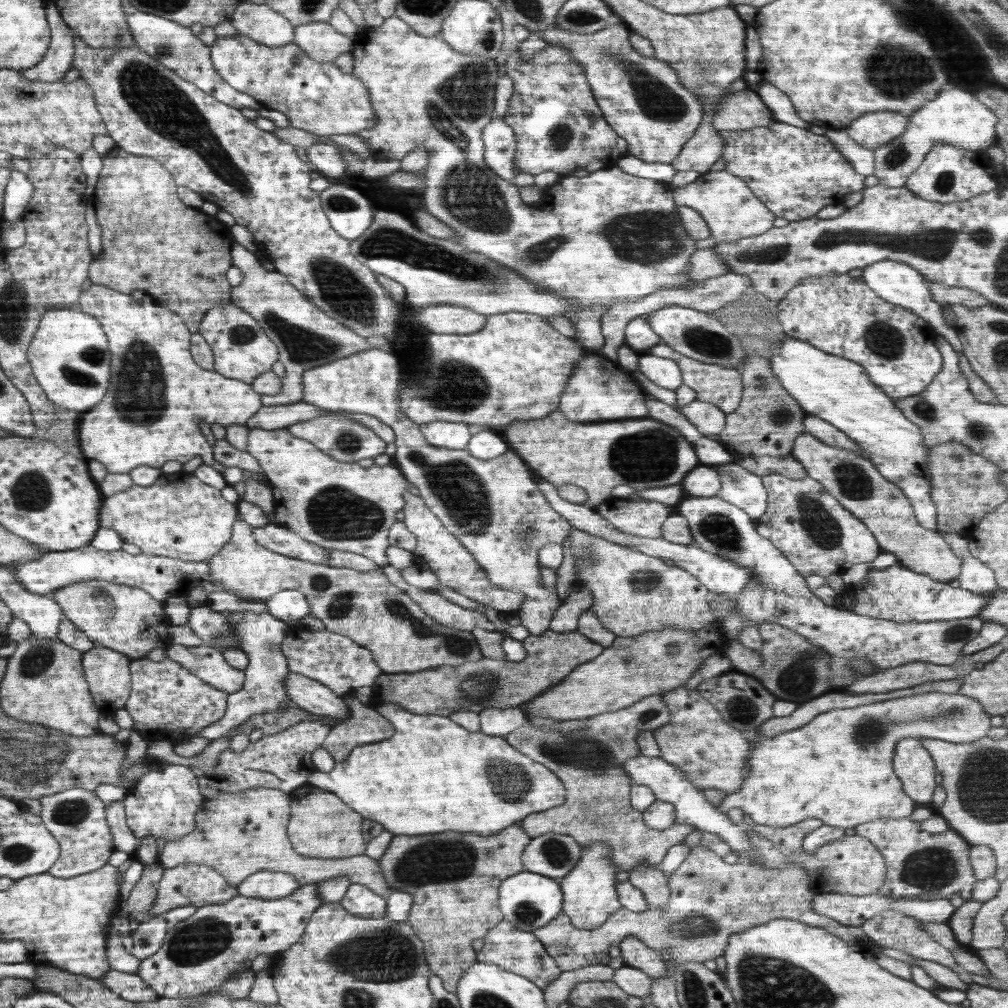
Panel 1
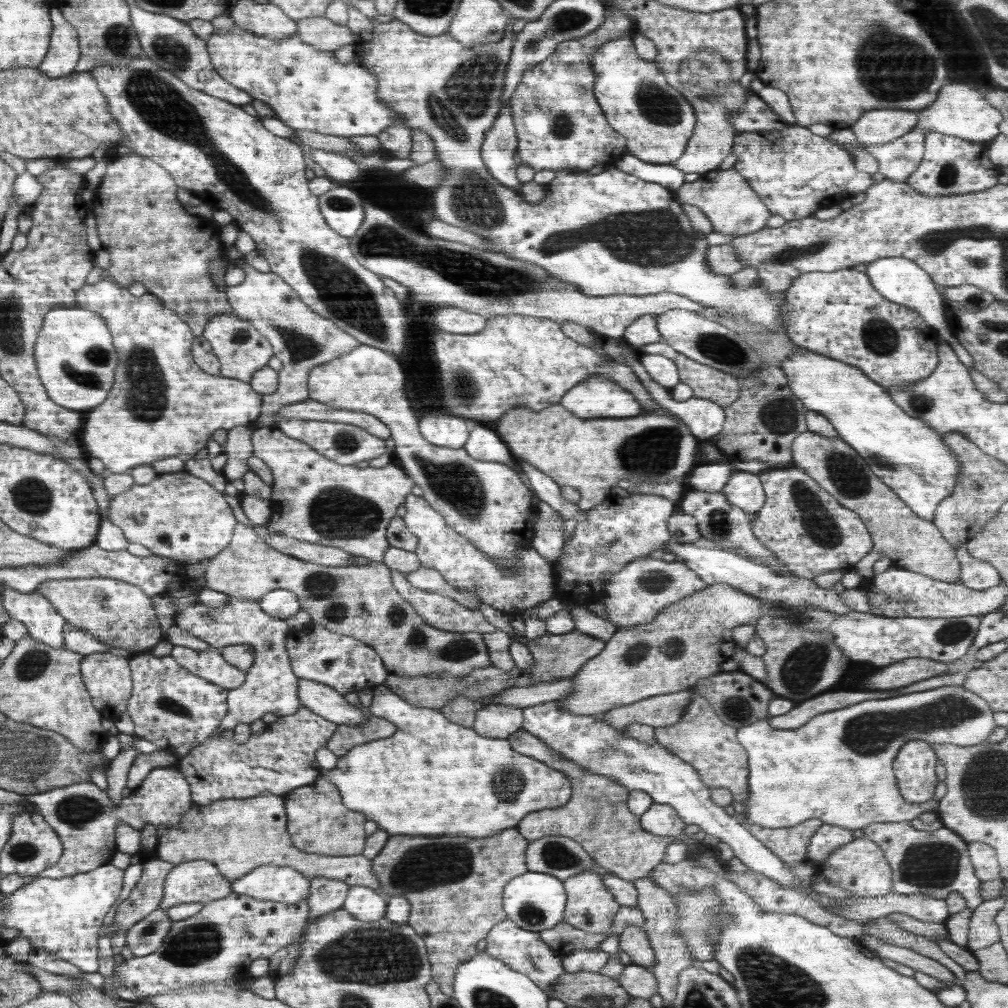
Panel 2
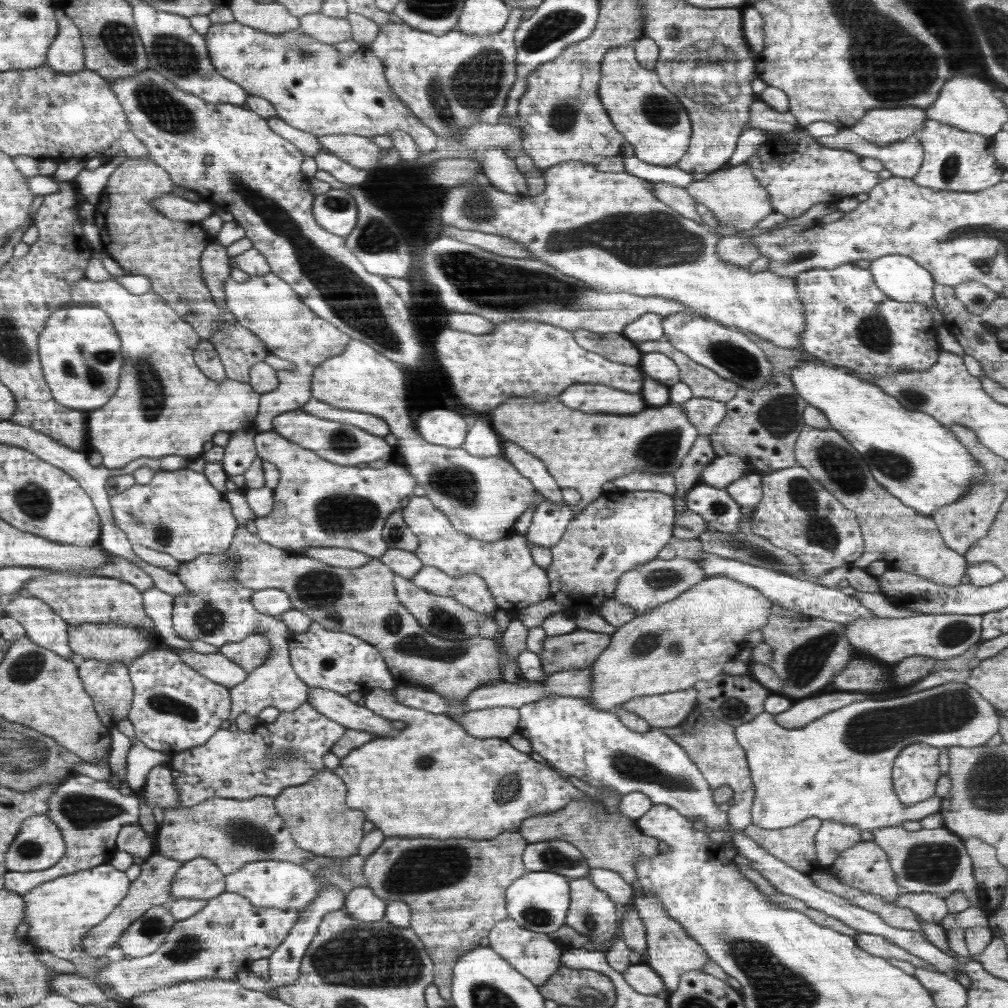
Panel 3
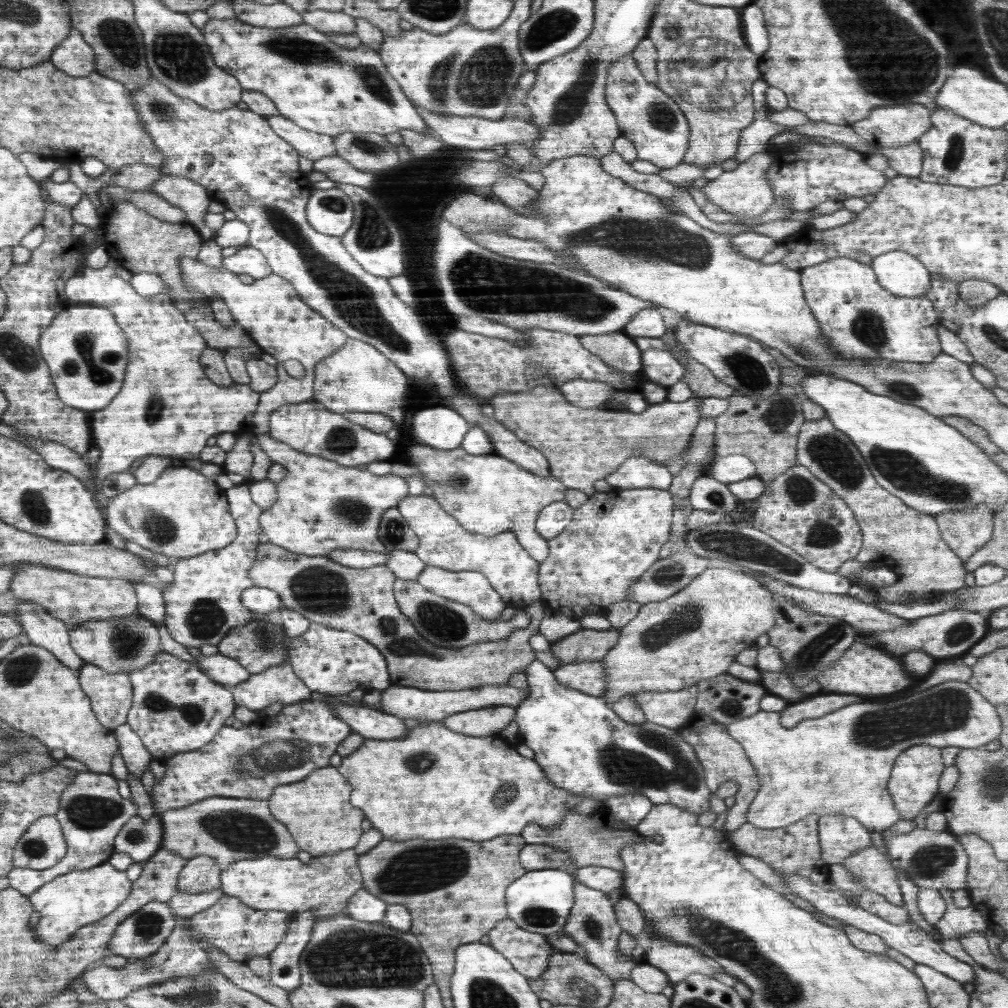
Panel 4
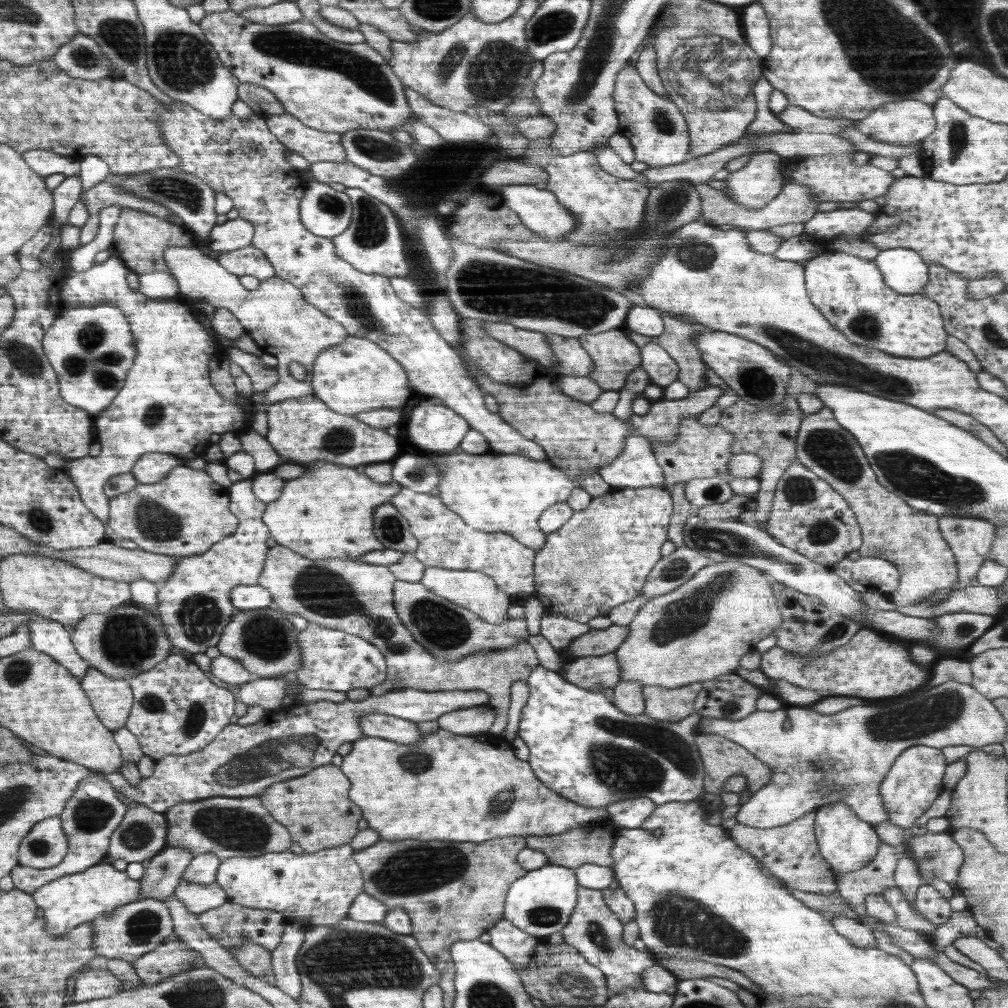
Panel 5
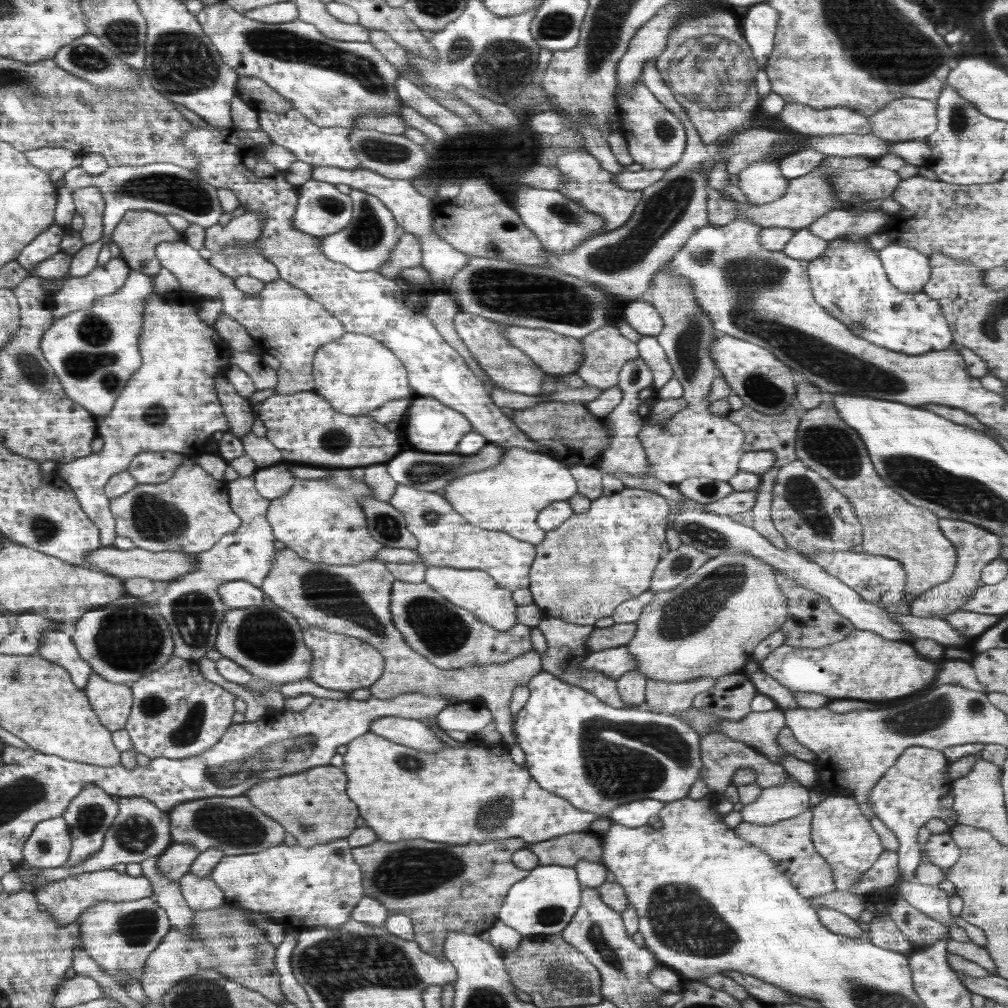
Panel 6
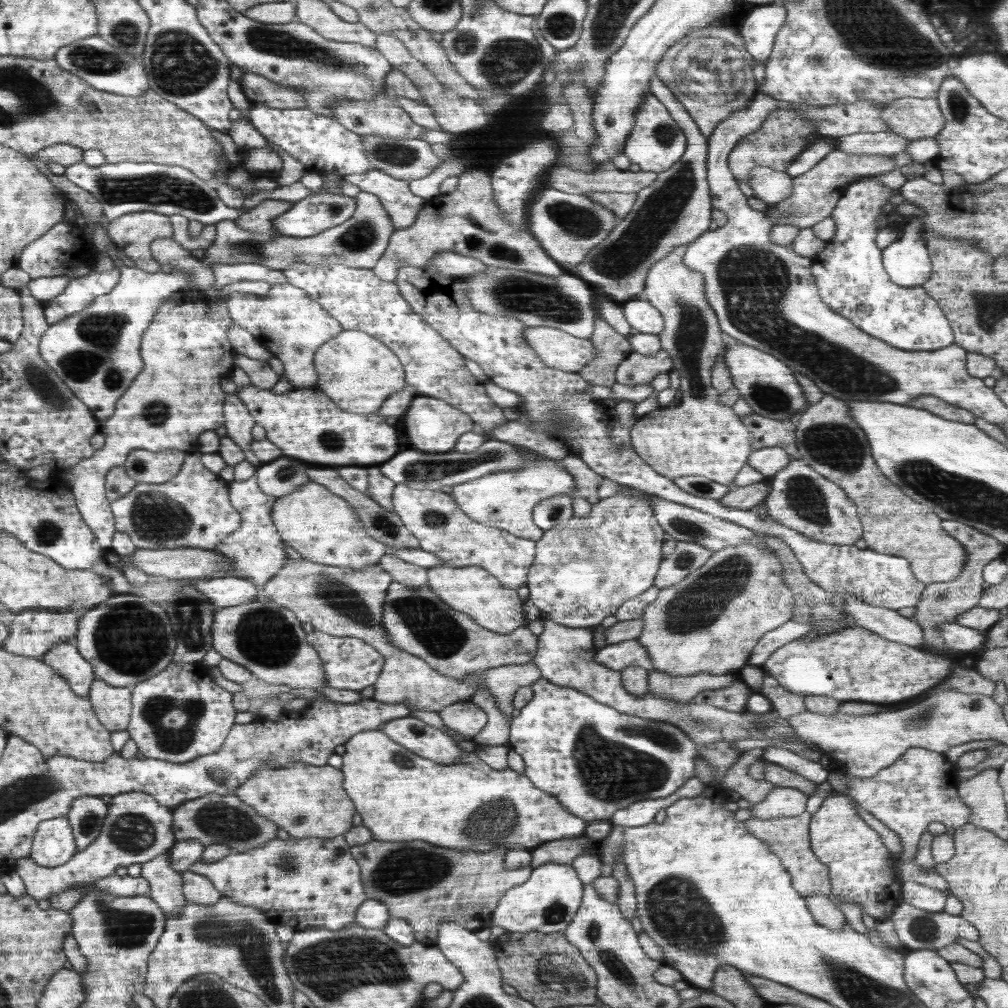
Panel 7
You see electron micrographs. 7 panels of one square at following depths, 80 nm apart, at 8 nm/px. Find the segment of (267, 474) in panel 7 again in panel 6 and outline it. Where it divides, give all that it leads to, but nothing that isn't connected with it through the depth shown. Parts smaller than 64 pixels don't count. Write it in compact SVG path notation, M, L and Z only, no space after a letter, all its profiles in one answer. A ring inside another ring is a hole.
M289 462L258 468L253 475L256 479L257 490L264 498L274 499L284 496L294 486L295 476L291 473Z

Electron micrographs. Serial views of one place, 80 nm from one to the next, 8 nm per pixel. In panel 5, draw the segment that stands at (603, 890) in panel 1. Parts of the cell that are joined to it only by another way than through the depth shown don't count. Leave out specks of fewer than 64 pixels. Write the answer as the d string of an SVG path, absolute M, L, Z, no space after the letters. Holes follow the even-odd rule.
M578 886L578 903L571 914L568 924L561 930L563 942L573 946L582 956L596 968L600 969L606 979L606 988L609 997L616 997L627 988L641 988L643 982L641 974L647 968L656 964L654 956L648 950L641 952L633 945L626 944L623 939L623 922L609 909L604 901L602 891Z

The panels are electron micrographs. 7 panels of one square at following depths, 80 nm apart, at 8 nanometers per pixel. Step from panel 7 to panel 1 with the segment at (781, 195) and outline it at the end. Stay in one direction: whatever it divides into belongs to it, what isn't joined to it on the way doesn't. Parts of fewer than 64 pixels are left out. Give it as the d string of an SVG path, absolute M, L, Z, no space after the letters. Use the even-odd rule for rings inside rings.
M714 168L701 173L694 182L680 188L673 188L673 197L678 207L693 208L702 215L717 244L764 234L774 227L773 222L777 218L761 200L758 200L743 178L734 176L726 169Z

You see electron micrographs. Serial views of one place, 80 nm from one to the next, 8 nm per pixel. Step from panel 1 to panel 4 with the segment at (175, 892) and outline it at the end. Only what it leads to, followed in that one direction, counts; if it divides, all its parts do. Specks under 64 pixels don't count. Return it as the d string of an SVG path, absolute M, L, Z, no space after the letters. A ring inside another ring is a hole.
M201 855L188 859L181 870L177 892L202 893L220 890L221 868L212 857Z

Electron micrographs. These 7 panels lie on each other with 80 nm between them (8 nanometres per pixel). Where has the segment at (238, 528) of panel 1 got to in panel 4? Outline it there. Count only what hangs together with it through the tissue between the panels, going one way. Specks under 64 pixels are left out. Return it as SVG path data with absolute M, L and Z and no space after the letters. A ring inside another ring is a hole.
M259 542L257 561L253 563L249 575L253 579L254 586L277 591L286 608L299 612L304 618L308 618L311 623L350 631L365 638L370 644L378 648L385 656L392 686L410 685L417 689L429 691L442 692L475 689L482 686L506 686L513 674L524 673L526 667L535 659L529 640L539 632L541 620L546 615L546 612L543 611L544 604L540 600L532 601L525 605L525 609L529 613L529 625L522 630L515 627L508 638L492 642L475 642L464 648L446 648L445 646L440 648L424 640L412 626L412 623L402 614L393 591L393 584L397 576L394 576L394 573L384 564L382 566L369 566L368 568L350 568L332 562L325 556L310 557L306 554L290 552L283 546Z

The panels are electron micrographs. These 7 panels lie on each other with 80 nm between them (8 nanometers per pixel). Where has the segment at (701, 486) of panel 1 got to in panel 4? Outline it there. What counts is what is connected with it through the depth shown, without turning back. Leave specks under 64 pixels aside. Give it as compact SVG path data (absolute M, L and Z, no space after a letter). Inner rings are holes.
M728 455L718 459L708 467L708 475L718 482L730 484L755 476L755 464L744 455Z

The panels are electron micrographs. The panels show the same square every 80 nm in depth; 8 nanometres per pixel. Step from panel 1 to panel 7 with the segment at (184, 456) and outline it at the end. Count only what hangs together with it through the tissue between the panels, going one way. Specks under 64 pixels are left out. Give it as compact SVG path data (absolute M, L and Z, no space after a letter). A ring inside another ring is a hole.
M239 262L238 264L218 264L217 268L215 269L216 271L216 282L214 282L214 286L210 286L210 288L208 288L208 290L200 290L200 289L195 289L195 290L188 290L186 291L185 294L179 294L177 296L173 296L171 297L169 300L167 300L164 304L163 307L160 307L160 309L158 309L158 311L156 311L156 315L154 315L153 321L150 322L150 326L144 331L144 334L142 334L142 339L141 339L141 344L140 344L140 355L141 358L143 360L144 363L144 368L142 369L142 372L140 372L140 374L138 374L138 376L136 376L136 378L134 378L133 382L134 384L131 384L127 389L126 392L124 394L122 394L122 396L120 396L120 398L118 399L118 402L115 404L115 410L114 410L114 415L112 415L112 417L110 417L110 419L108 419L108 421L104 422L104 424L100 425L100 432L105 434L105 445L98 450L97 452L95 451L93 453L93 456L90 458L86 458L85 460L82 460L80 462L78 462L78 464L76 466L73 466L73 468L70 469L66 469L65 470L65 478L66 480L68 480L68 482L70 482L70 484L72 484L71 490L73 491L74 496L76 497L76 501L77 501L77 509L80 511L81 513L81 517L84 519L85 523L90 527L90 530L93 530L93 533L96 534L97 537L97 541L100 543L100 545L102 547L105 547L106 550L111 549L112 548L112 542L113 542L113 536L114 534L117 533L117 529L116 529L116 519L114 518L113 515L113 511L112 511L112 504L109 502L108 496L105 494L105 476L106 473L109 472L110 469L114 468L114 467L122 467L125 464L125 460L128 458L128 454L134 452L135 450L138 449L144 449L144 450L151 450L152 452L158 452L158 451L162 451L162 450L166 450L166 449L178 449L181 451L184 451L186 453L192 453L192 452L198 452L199 450L199 436L201 432L204 432L205 430L213 430L215 431L218 427L222 427L225 425L225 414L224 414L224 406L225 406L225 395L226 395L226 386L228 385L228 380L230 377L230 373L232 372L232 370L236 367L236 348L233 347L233 344L230 342L230 339L228 338L228 336L226 336L226 334L229 334L229 328L231 328L232 325L232 318L230 318L230 313L228 308L226 308L226 303L225 300L227 300L227 297L224 298L223 302L216 302L216 298L218 298L218 293L220 293L220 291L225 287L228 286L229 284L236 284L236 282L240 282L241 280L263 280L264 282L270 284L270 285L282 285L282 284L287 284L287 280L286 280L286 276L284 274L282 274L282 271L280 270L274 270L271 267L267 267L267 266L262 266L261 264L256 264L255 262ZM117 266L102 273L92 270L88 276L72 279L64 291L45 306L49 325L89 309L97 297L109 294L116 285L118 270Z

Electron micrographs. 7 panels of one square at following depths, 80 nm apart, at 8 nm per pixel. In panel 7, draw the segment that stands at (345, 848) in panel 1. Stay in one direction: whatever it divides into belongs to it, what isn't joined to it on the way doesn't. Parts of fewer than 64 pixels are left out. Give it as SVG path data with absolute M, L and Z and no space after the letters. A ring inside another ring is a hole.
M296 762L284 768L260 768L248 782L234 790L233 796L253 806L258 814L277 824L290 837L342 837L353 828L354 803L344 791L344 774L332 766Z

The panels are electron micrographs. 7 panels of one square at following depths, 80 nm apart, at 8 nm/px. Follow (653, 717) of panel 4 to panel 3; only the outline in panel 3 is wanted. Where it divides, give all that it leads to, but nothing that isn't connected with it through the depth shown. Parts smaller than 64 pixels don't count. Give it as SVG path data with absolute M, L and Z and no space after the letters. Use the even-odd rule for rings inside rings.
M692 687L666 694L631 698L623 707L643 718L651 727L663 729L680 724L697 703L697 690Z

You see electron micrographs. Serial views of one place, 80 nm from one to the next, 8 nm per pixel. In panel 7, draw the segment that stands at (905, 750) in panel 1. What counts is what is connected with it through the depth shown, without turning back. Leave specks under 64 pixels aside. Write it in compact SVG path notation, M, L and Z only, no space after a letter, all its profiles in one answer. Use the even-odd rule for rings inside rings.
M916 746L906 750L892 766L884 768L868 780L860 780L836 769L830 771L827 781L836 794L852 798L887 828L894 830L903 846L899 860L907 863L914 861L918 841L931 823L938 822L953 830L968 823L971 810L968 805L960 802L956 794L959 782L957 772L945 754Z

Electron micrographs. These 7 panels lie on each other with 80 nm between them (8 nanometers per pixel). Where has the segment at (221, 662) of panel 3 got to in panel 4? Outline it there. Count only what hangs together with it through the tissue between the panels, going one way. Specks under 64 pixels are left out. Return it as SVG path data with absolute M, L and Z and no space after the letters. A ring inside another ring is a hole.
M215 654L214 656L203 656L200 659L196 658L198 666L202 670L206 670L206 674L214 679L214 682L222 683L223 685L236 686L250 678L249 673L238 661L234 658L224 656L223 654Z

